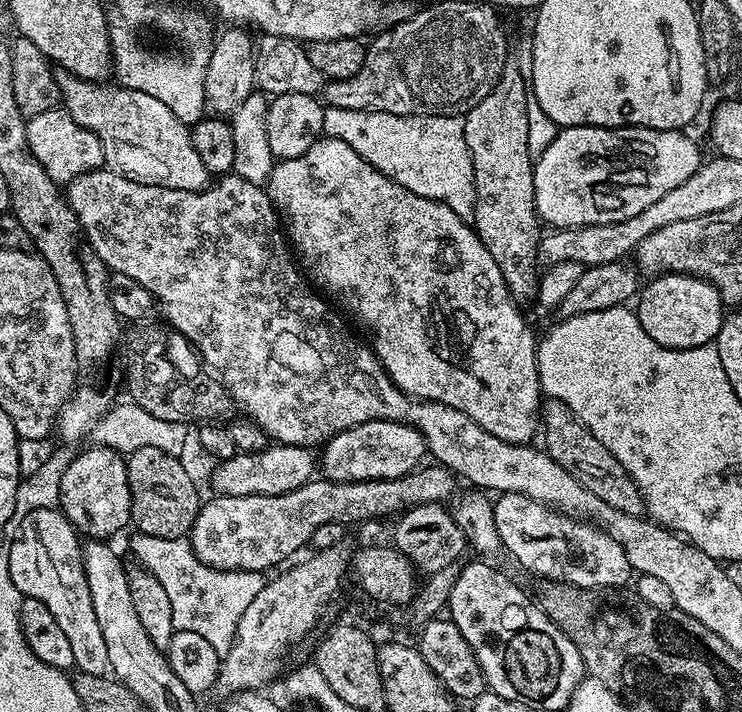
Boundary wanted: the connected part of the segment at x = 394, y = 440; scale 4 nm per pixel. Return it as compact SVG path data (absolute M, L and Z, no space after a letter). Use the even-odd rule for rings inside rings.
M371 420L347 428L325 443L320 454L321 475L339 484L352 481L385 480L413 471L427 453L424 436L416 428L396 420Z

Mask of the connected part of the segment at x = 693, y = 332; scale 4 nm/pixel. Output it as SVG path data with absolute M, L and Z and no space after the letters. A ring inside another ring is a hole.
M677 272L656 274L649 280L652 281L639 289L634 311L638 322L642 322L642 330L646 330L658 346L690 350L715 341L726 315L726 305L711 282L700 276L683 276Z

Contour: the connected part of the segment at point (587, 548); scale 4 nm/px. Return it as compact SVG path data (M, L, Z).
M513 492L499 493L492 509L503 551L508 551L536 578L566 582L579 588L623 588L629 583L633 571L624 547L595 524L566 516L534 498L526 498L526 494Z

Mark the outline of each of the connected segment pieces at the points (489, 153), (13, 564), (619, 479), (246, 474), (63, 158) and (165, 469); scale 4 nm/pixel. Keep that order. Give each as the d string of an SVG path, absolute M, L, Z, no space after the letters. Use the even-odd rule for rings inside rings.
M515 63L504 65L504 73L500 75L500 81L493 86L490 94L482 98L464 116L464 133L466 134L466 146L470 150L470 158L474 166L474 214L471 225L476 229L478 238L490 250L490 258L498 262L502 270L502 278L506 278L506 286L510 294L517 298L535 301L537 299L538 253L540 250L540 238L542 235L542 221L536 214L534 202L534 178L532 166L534 160L527 150L527 96L530 88L523 84L522 74L516 69Z
M55 507L30 510L18 520L20 529L7 545L10 578L21 597L37 600L54 614L58 627L70 642L74 662L80 672L103 676L109 671L106 642L90 602L90 586L84 574L82 540L63 512Z
M545 399L538 413L539 423L542 425L542 436L544 432L543 451L547 452L566 474L570 474L590 494L598 494L606 506L614 506L614 510L622 510L631 516L644 516L646 509L644 499L638 490L638 486L630 478L626 466L590 434L590 430L581 420L566 406L557 400Z
M269 443L261 452L237 452L234 458L221 460L212 472L212 492L218 496L277 496L290 490L298 490L306 481L313 479L318 468L317 457L306 448L295 448L292 444Z
M63 107L51 108L46 110L46 114L27 117L27 122L26 138L30 142L30 150L34 150L34 158L42 162L42 170L50 174L55 184L66 186L82 174L105 167L102 142L90 130L74 122Z
M155 446L134 450L126 459L132 503L131 523L135 531L142 535L153 535L154 538L187 537L192 531L194 518L200 512L202 495L196 489L191 474L184 469L184 460Z

